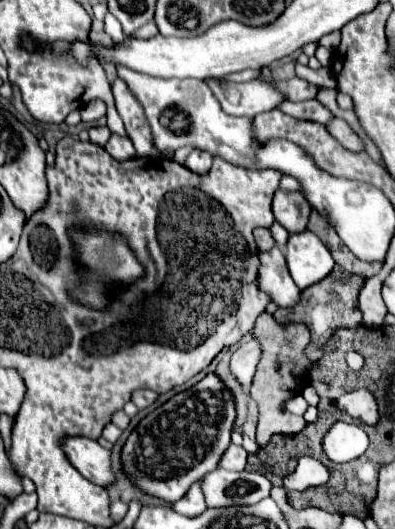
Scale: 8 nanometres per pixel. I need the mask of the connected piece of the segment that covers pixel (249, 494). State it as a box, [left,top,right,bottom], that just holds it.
[201,467,271,507]

